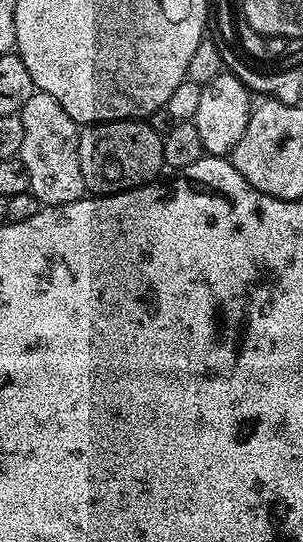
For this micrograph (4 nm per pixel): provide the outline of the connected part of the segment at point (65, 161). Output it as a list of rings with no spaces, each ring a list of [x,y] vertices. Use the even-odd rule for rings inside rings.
[[[35,91],[27,103],[23,103],[20,112],[23,119],[23,147],[20,151],[23,167],[27,167],[29,176],[29,192],[41,200],[42,206],[62,205],[63,203],[75,203],[79,198],[86,196],[87,190],[83,183],[83,171],[79,171],[79,126],[76,121],[59,107],[51,95]]]

